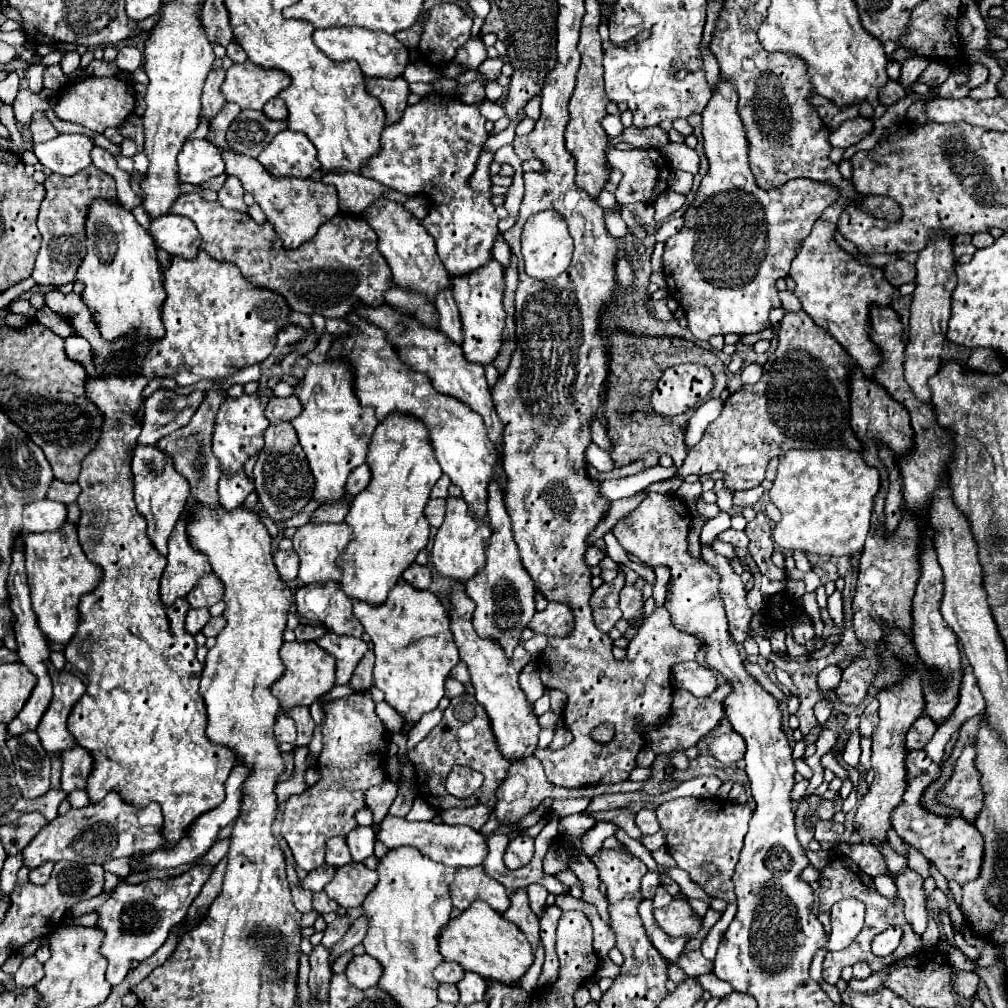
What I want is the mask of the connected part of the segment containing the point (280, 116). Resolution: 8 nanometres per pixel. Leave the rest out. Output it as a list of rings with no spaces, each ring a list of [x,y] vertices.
[[[277,96],[275,100],[271,100],[271,102],[265,104],[263,114],[265,114],[269,120],[285,120],[285,118],[287,118],[287,108],[285,108],[283,100]]]

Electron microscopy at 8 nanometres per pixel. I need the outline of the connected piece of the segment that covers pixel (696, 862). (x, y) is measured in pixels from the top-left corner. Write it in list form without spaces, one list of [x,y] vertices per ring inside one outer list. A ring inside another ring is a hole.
[[[677,798],[657,806],[655,812],[661,830],[667,834],[667,850],[675,858],[677,866],[687,870],[691,880],[701,884],[709,896],[723,898],[725,902],[735,902],[731,876],[743,848],[747,822],[753,814],[751,808],[747,804],[735,806],[731,800],[721,798]],[[705,864],[715,864],[717,874],[707,874]]]

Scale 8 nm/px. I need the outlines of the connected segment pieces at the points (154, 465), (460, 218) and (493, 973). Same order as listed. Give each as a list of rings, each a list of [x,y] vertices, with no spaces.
[[[137,444],[133,452],[133,482],[135,482],[135,504],[137,512],[147,520],[147,536],[155,544],[155,548],[165,556],[169,534],[179,520],[185,504],[189,500],[189,484],[187,478],[175,470],[171,456],[161,452],[157,446]]]
[[[431,94],[423,98],[421,102],[417,102],[415,106],[407,106],[403,116],[395,124],[389,124],[387,128],[384,128],[383,136],[381,136],[381,152],[379,156],[373,156],[371,164],[367,164],[367,168],[363,170],[363,176],[373,178],[393,190],[423,192],[431,196],[433,206],[421,224],[435,238],[437,254],[451,276],[467,274],[483,266],[493,256],[491,248],[499,232],[497,230],[499,218],[495,214],[495,206],[489,200],[491,192],[481,194],[469,188],[469,176],[475,170],[477,158],[481,154],[481,146],[487,138],[489,138],[489,132],[485,130],[485,118],[481,116],[477,104],[469,106],[469,104],[463,104],[461,100],[447,100],[447,98],[439,98]]]
[[[475,900],[457,918],[451,918],[439,934],[439,952],[445,960],[459,962],[465,970],[477,972],[495,982],[517,982],[533,964],[533,952],[519,928],[495,912],[489,904]]]

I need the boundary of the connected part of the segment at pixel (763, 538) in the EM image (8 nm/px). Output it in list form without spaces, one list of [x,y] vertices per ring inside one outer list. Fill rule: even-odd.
[[[759,512],[753,520],[747,522],[745,532],[749,536],[749,554],[755,560],[755,564],[759,566],[761,574],[765,574],[767,578],[775,578],[775,580],[783,580],[785,572],[779,570],[773,562],[771,562],[771,554],[773,554],[773,540],[771,540],[771,520]]]

